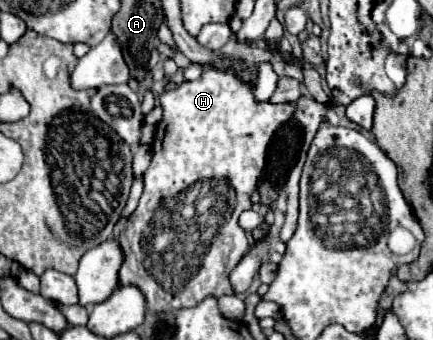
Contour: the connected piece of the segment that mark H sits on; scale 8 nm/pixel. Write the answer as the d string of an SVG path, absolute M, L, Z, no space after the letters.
M207 69L207 71L201 73L201 77L197 81L181 83L181 87L177 87L177 89L165 91L159 97L159 105L163 109L163 117L157 123L155 141L151 145L151 165L143 173L143 195L139 199L139 205L137 205L135 213L129 217L129 221L125 223L125 227L123 227L121 235L119 235L119 245L121 245L121 251L123 251L123 263L121 263L121 269L119 269L119 285L137 287L143 293L149 311L165 313L165 311L175 311L175 309L183 309L183 307L193 307L199 301L203 301L207 295L213 295L213 297L233 295L229 273L235 269L237 261L241 261L241 257L245 255L245 249L249 249L249 239L247 239L245 231L239 225L239 215L253 207L253 203L249 201L249 195L257 187L257 181L259 181L259 177L263 173L267 145L269 145L275 129L281 123L289 121L291 109L289 109L289 105L273 105L269 101L267 103L257 103L255 97L253 97L253 87L247 85L247 83L241 83L237 73L229 73L227 69Z

